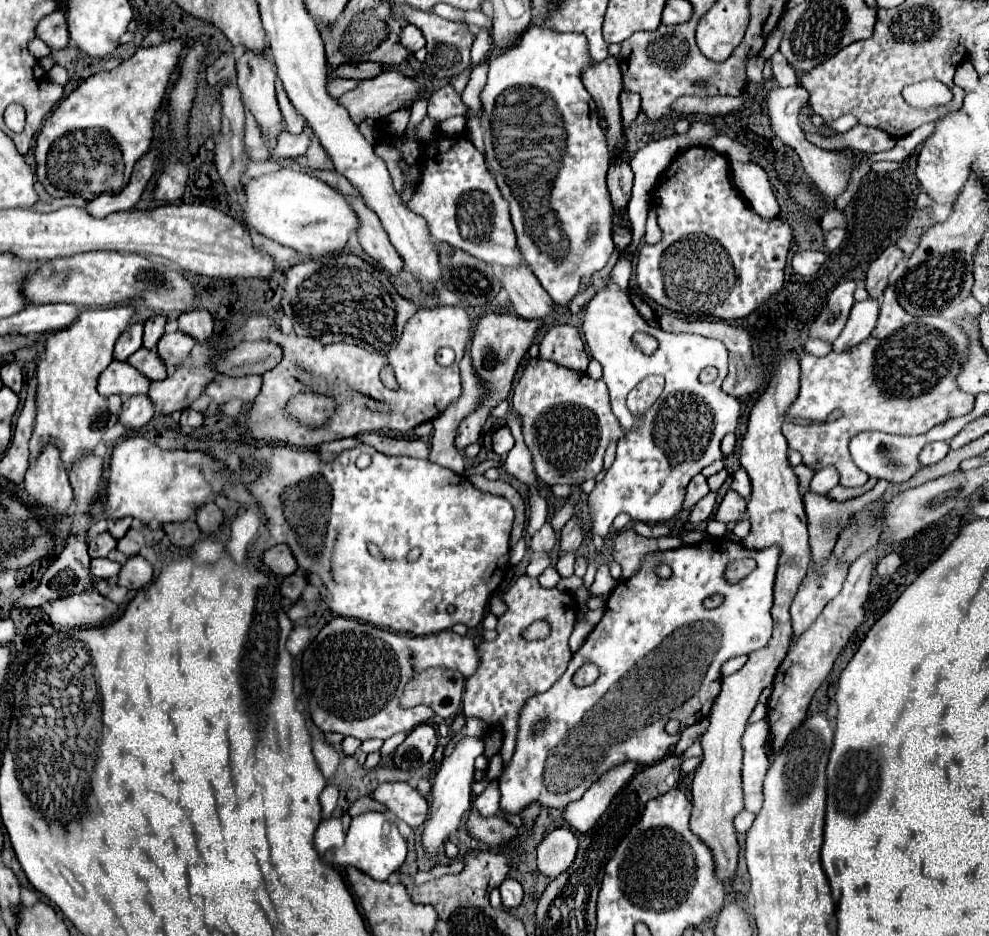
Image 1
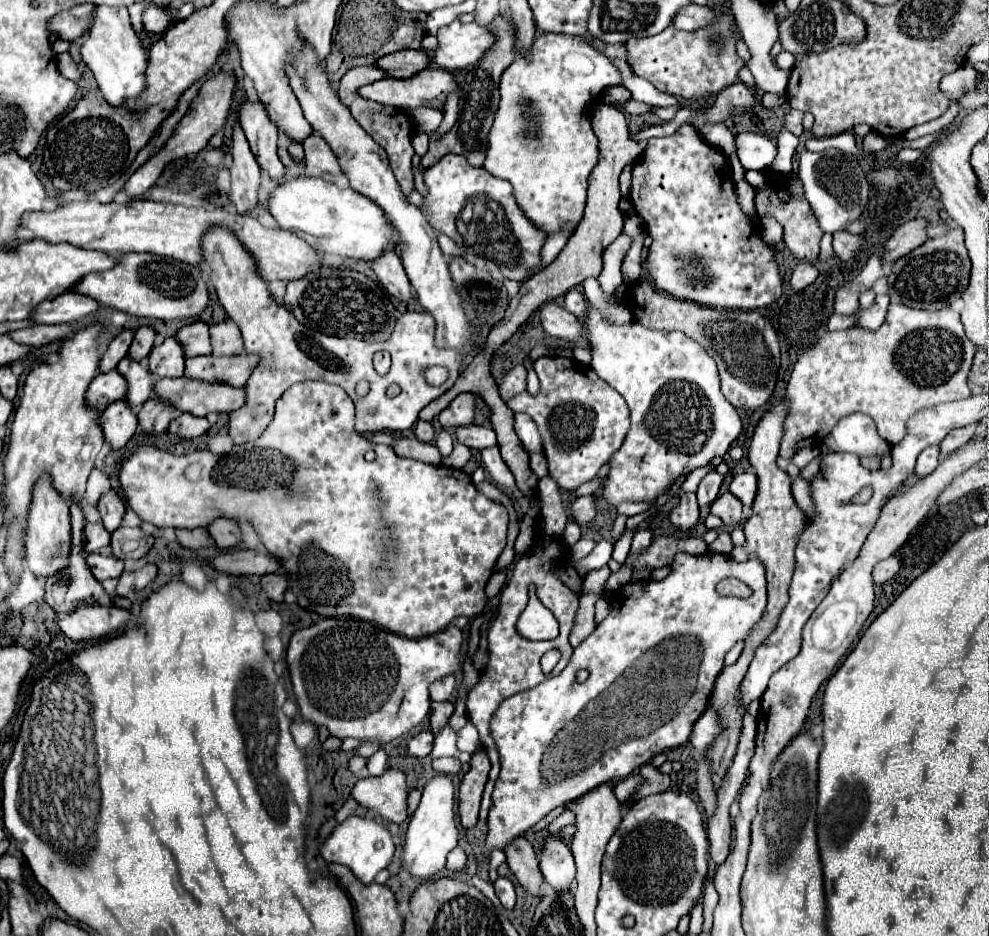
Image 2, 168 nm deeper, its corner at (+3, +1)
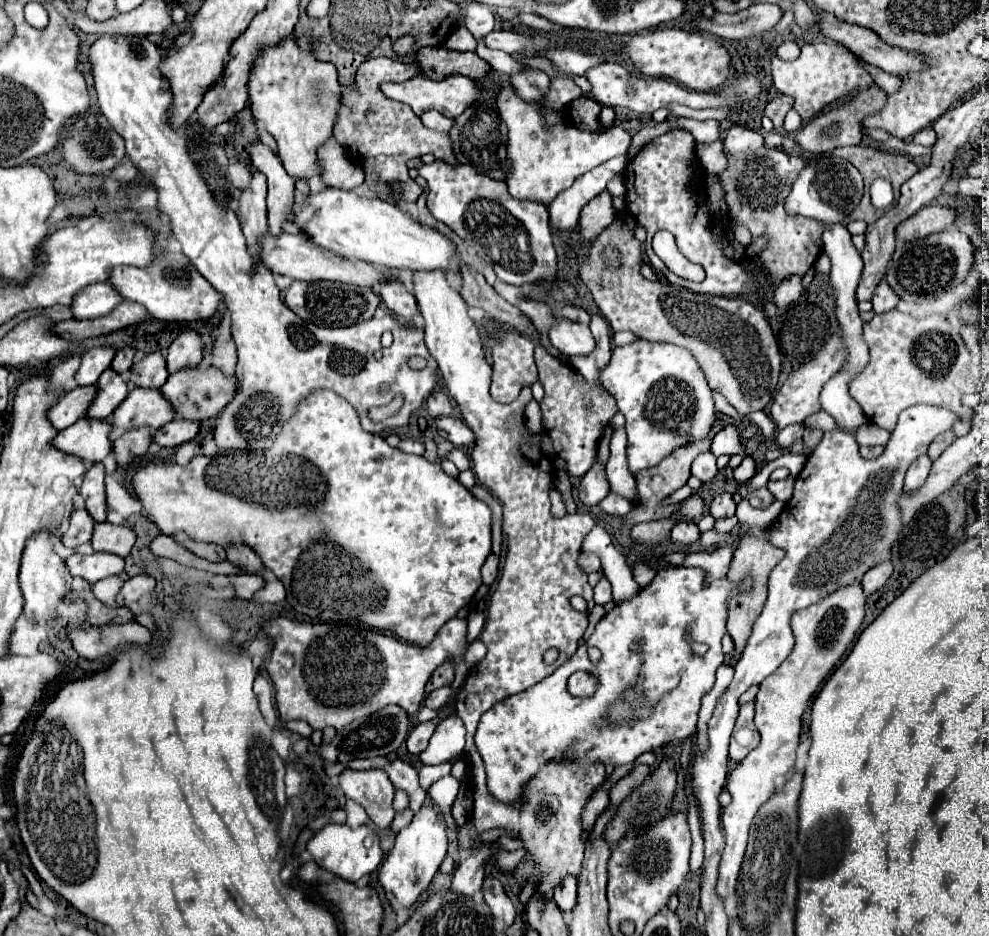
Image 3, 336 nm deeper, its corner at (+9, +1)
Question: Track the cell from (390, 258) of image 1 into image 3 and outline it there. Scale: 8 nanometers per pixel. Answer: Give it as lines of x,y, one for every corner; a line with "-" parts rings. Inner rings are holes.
392,281
392,283
384,283
380,287
380,297
386,303
386,307
400,317
406,323
414,323
414,317
418,313
418,305
414,295
400,283
400,281

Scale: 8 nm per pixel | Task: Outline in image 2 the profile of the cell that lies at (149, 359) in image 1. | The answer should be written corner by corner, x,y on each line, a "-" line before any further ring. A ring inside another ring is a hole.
126,357
116,369
128,381
128,403
132,407
140,407
152,395
156,377
150,373
150,369
146,369
144,361
134,361
132,357

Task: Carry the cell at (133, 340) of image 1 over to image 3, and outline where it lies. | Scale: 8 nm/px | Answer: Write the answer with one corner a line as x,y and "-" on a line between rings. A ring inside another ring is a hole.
94,347
90,351
86,351
80,359
80,369
76,371
76,383
86,387
86,385
94,385
98,381
98,377
104,373
104,369
110,367
112,359
114,359
116,349
112,347

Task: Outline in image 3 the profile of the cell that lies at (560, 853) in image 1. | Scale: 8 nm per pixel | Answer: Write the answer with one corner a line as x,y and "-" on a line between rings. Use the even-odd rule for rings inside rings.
566,877
562,881
562,885
556,887
554,891
554,901
560,907
560,911
570,913
576,907
576,899
578,899
578,885
574,877

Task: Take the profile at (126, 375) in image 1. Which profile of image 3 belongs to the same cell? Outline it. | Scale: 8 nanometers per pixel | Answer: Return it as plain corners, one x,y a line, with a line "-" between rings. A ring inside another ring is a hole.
96,385
90,387
74,387
72,391
64,393
56,405
48,411
48,421
58,429
66,429
72,421
78,421
88,411
92,399
96,397

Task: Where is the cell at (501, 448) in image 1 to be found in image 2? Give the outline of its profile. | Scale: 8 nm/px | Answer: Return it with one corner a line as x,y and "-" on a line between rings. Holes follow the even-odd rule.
480,425
458,427
456,435
458,435
458,441
470,449
486,449
486,447
498,445
496,433
492,427
480,427

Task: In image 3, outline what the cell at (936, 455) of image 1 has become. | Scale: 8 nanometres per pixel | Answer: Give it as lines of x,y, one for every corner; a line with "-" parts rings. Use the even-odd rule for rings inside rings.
928,455
918,457
910,465
910,469
906,473
906,479
904,479
904,493
916,493
916,489
920,489
920,485
924,485
924,481
930,473
930,465
932,465
932,461
930,461

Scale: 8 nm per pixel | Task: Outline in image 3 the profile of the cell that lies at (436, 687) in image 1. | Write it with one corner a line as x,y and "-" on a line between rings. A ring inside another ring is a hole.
440,687
440,689
432,691
432,693
426,697
424,705
430,707
430,709
440,709
440,707
444,707
444,705
450,701
450,697
452,697
452,689
450,689
450,687

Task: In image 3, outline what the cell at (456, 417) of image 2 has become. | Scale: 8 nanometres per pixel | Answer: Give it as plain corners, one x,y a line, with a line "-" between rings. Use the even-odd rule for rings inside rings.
434,391
434,393
428,397
426,407
428,407
428,413
430,413
432,417
450,415
450,413
452,413
452,405
450,405
448,395
444,395
444,393
440,393
440,391

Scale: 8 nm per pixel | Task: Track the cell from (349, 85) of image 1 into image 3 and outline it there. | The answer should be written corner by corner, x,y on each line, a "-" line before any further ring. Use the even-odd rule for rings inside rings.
388,57
366,59
358,67
356,87
354,89
344,87
344,105
338,113
338,123
334,127
336,141
342,147
346,145
346,151
360,161
366,173
366,181
364,181
366,187
370,191
376,191
382,183
400,181
404,189
402,191
404,201
416,201
422,195
422,187
408,175
408,163
412,159
418,159
426,153
434,153
436,159
448,165
458,165
452,151
452,141
448,135
426,129
422,121
412,113
412,109
380,93
382,83
388,83
388,81
402,83
418,75
420,75
420,67
416,63
402,63

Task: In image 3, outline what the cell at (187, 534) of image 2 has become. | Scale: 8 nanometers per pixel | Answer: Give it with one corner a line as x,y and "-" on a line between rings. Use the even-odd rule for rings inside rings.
188,539
188,541
184,543
184,547
190,549
194,555
198,555
198,557
202,557
202,559
208,559
208,561
224,561
224,559
226,559
224,547
214,545
214,543
198,543
198,541

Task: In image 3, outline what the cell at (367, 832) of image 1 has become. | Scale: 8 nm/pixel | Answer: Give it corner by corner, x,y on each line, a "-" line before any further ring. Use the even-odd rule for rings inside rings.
326,825
322,831
314,833
314,837
308,841
306,849
320,867
328,869
336,877
342,877
342,879
354,881
354,883
362,875
372,873
382,861
379,837
370,827
350,829
348,825

